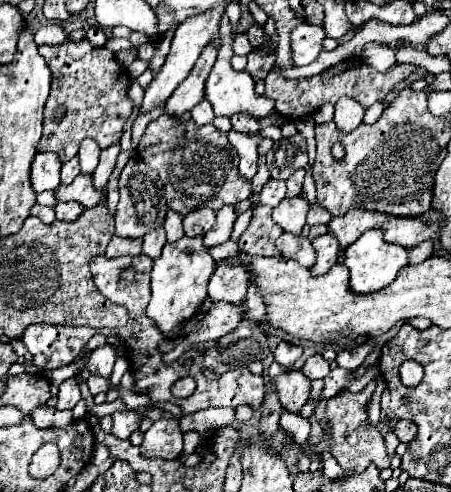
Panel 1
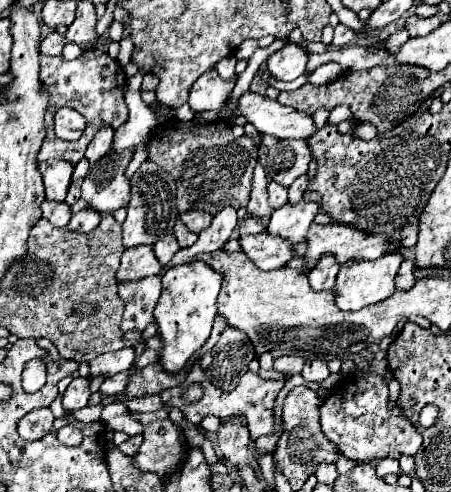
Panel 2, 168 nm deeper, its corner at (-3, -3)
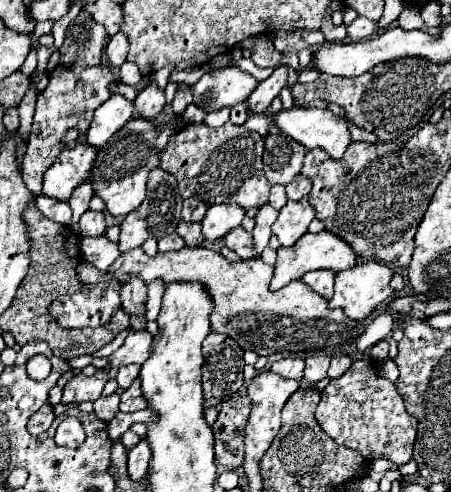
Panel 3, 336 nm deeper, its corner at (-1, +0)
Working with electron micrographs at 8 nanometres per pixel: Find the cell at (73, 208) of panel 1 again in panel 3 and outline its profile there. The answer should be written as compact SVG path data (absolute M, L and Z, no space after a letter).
M87 211L81 221L79 221L79 229L81 229L81 235L89 235L89 237L101 237L105 235L105 217L103 213L95 213L95 211Z

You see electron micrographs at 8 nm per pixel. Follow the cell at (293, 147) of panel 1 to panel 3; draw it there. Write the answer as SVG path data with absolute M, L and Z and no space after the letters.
M285 133L267 135L263 153L263 171L267 181L287 185L301 173L305 153L307 149Z

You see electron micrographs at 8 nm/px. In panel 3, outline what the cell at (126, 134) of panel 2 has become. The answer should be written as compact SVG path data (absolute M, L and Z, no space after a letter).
M151 83L145 91L135 97L135 115L145 119L155 119L165 107L165 91Z

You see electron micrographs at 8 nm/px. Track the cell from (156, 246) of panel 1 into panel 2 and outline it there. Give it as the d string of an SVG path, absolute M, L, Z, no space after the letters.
M167 234L167 236L163 236L159 242L153 244L153 250L155 250L157 260L165 266L165 264L179 252L179 244L177 244L177 240L175 240L173 234Z

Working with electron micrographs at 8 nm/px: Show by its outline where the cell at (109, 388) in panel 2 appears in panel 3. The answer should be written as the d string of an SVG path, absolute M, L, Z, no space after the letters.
M127 365L127 367L121 367L119 373L117 373L117 381L119 381L119 387L121 389L127 389L133 385L133 381L139 377L139 371L141 367L139 365Z

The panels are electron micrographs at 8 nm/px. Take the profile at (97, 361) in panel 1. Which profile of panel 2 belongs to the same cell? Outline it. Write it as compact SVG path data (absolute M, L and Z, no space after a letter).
M121 348L117 352L105 352L99 358L91 360L91 376L113 376L117 372L125 372L133 364L135 352L133 348Z

